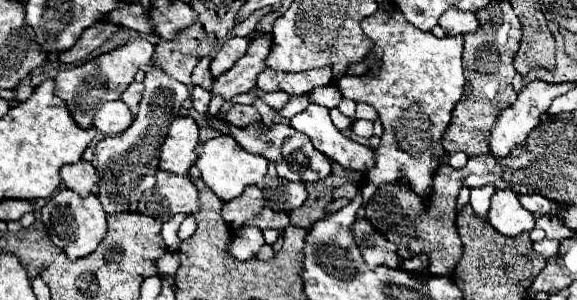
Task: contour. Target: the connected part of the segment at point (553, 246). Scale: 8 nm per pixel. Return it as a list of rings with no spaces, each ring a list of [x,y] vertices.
[[[545,238],[545,240],[541,240],[541,242],[535,242],[533,248],[535,248],[535,252],[539,252],[543,258],[551,258],[551,256],[557,256],[557,252],[559,252],[559,240],[549,240],[549,238]]]

